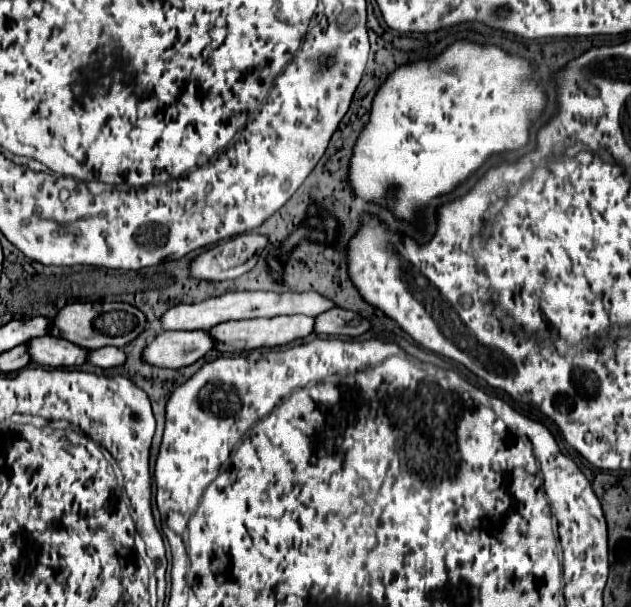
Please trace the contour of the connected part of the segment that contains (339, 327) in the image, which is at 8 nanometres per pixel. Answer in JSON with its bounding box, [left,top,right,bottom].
[315,308,371,336]

